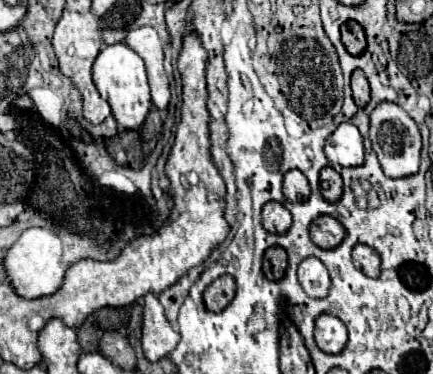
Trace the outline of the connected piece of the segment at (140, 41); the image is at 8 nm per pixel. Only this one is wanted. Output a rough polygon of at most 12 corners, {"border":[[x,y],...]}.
{"border":[[152,27],[130,31],[124,43],[144,63],[152,105],[166,109],[170,85],[162,41]]}

